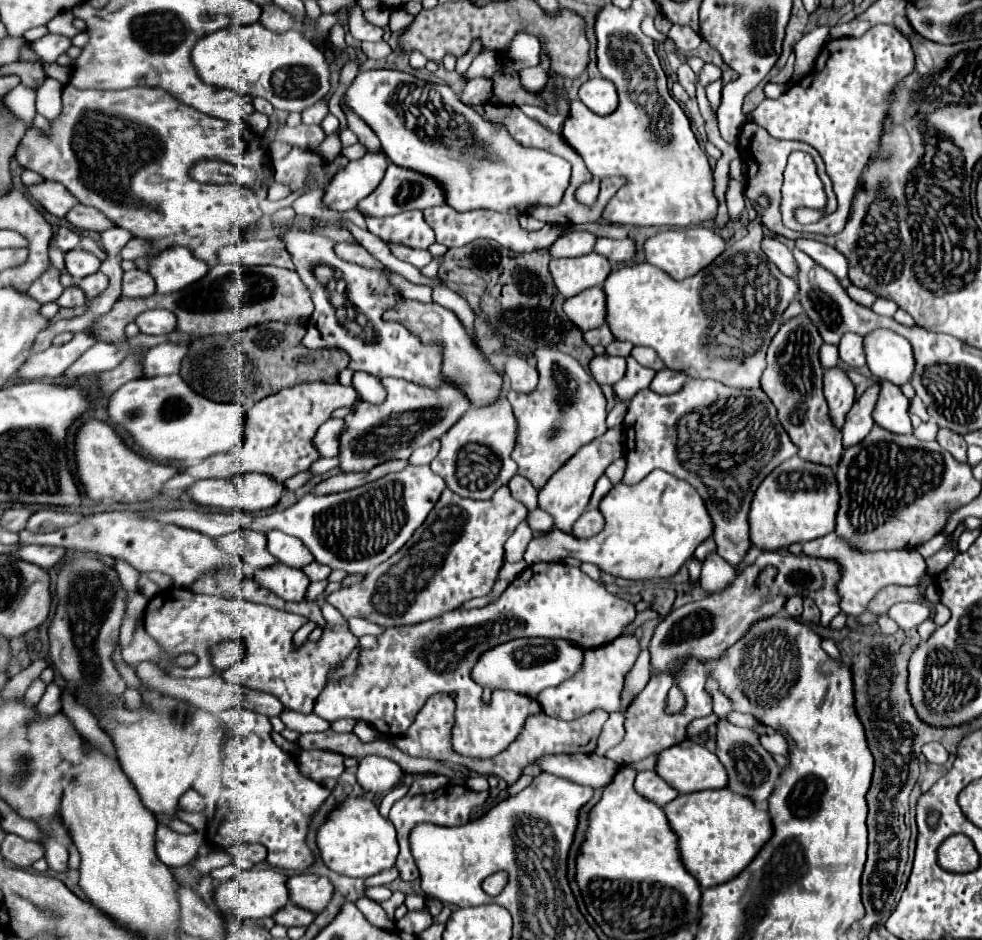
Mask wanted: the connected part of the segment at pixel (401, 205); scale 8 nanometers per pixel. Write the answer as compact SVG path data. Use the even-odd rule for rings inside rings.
M388 164L388 170L386 170L382 182L368 198L364 198L358 204L358 210L362 214L370 214L370 216L392 216L392 214L400 214L406 210L424 210L430 206L440 206L444 202L446 202L446 194L436 180L432 180L430 176L424 176L416 170Z

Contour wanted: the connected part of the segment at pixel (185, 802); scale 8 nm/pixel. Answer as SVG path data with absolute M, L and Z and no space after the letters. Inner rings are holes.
M188 790L182 798L180 798L180 806L184 810L190 810L190 812L202 812L206 806L204 806L204 798L196 792L196 790Z

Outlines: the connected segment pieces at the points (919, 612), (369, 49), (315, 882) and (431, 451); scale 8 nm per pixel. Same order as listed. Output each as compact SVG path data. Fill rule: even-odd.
M894 604L890 610L888 610L888 616L902 628L902 630L910 630L910 628L916 628L916 624L924 622L928 616L930 616L930 610L928 606L922 606L922 604Z
M364 42L362 52L368 58L384 58L390 54L390 46L386 42Z
M298 874L288 880L292 904L300 904L302 908L312 908L312 912L322 912L334 896L334 884L326 876L318 874Z
M436 439L432 444L418 448L412 456L410 456L410 464L430 464L436 458L436 452L440 450L440 440Z

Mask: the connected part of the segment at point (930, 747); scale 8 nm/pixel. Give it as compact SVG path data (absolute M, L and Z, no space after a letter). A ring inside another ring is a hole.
M930 742L930 744L926 744L926 746L922 748L922 754L926 756L928 762L934 762L934 764L944 764L944 762L948 760L948 752L946 752L946 748L944 748L942 744L938 744L938 742Z

